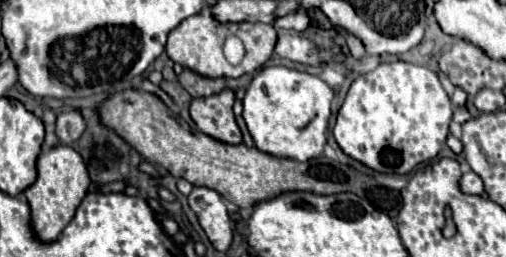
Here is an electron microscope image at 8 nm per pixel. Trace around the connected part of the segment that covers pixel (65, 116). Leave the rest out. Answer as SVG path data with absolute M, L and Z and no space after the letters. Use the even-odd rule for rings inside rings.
M69 111L57 115L57 137L65 145L73 145L85 131L85 119L79 111Z

